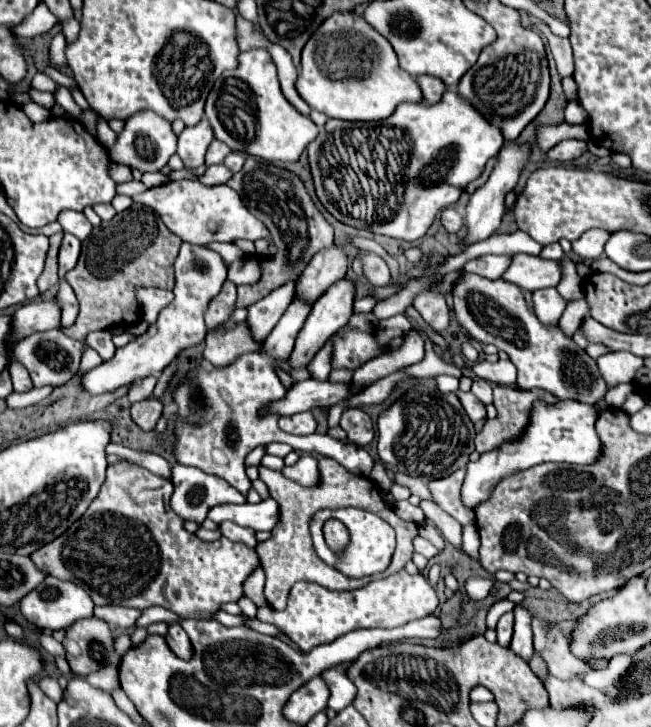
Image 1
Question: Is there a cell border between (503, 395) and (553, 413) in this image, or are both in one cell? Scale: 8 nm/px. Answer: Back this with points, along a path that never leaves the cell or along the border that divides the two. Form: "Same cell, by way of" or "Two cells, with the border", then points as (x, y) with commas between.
Two cells, with the border (512, 441), (513, 438), (522, 434), (523, 428), (527, 425), (534, 401), (545, 399), (548, 403), (554, 403), (556, 398)

